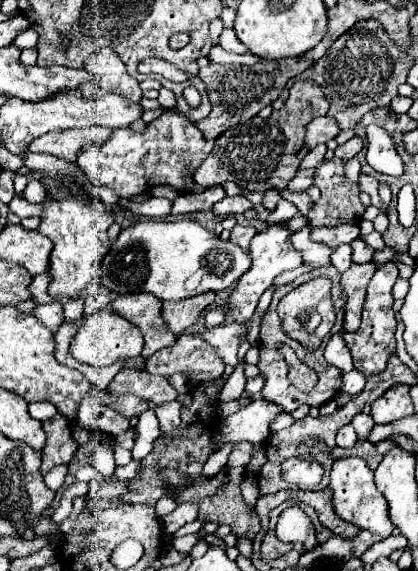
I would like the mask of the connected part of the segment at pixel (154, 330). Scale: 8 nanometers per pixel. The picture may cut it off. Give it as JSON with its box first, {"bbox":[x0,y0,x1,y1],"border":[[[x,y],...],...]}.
{"bbox":[111,292,177,360],"border":[[[141,292],[141,294],[125,294],[119,300],[111,302],[111,308],[135,324],[145,338],[145,348],[141,356],[147,360],[151,354],[155,354],[161,348],[173,346],[177,336],[167,328],[167,324],[161,318],[161,300]]]}

